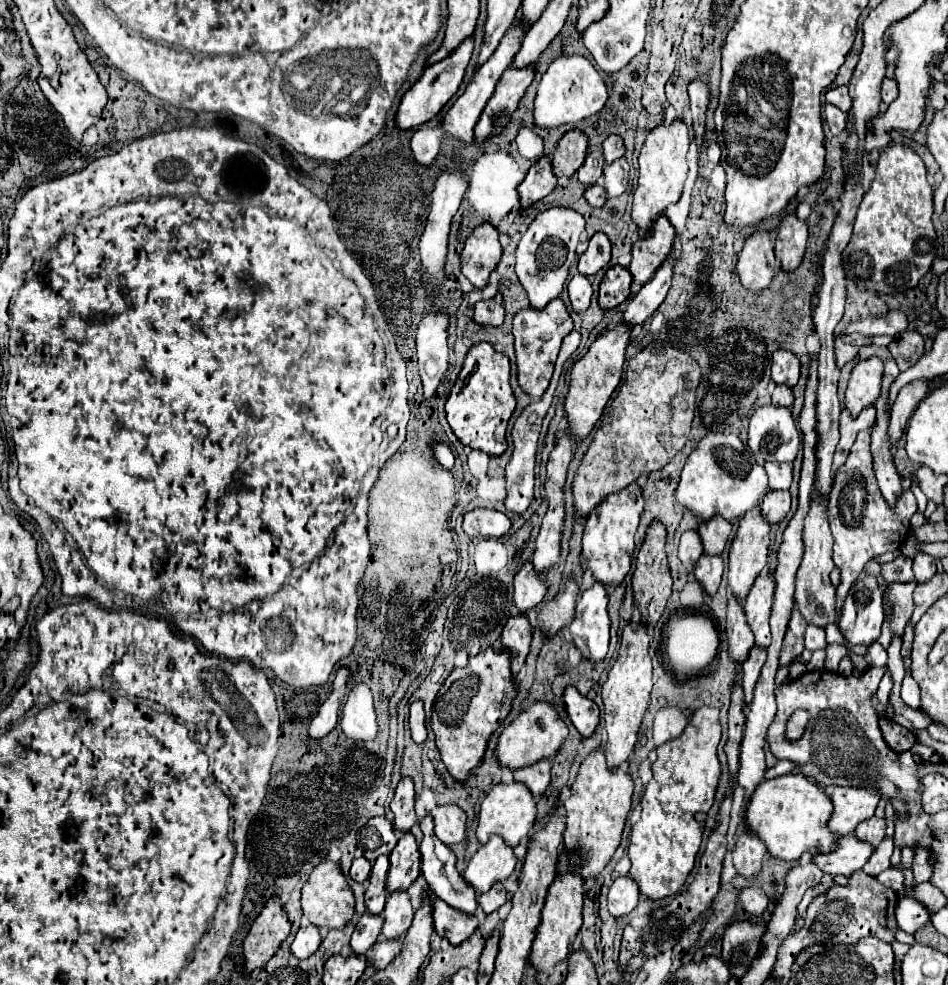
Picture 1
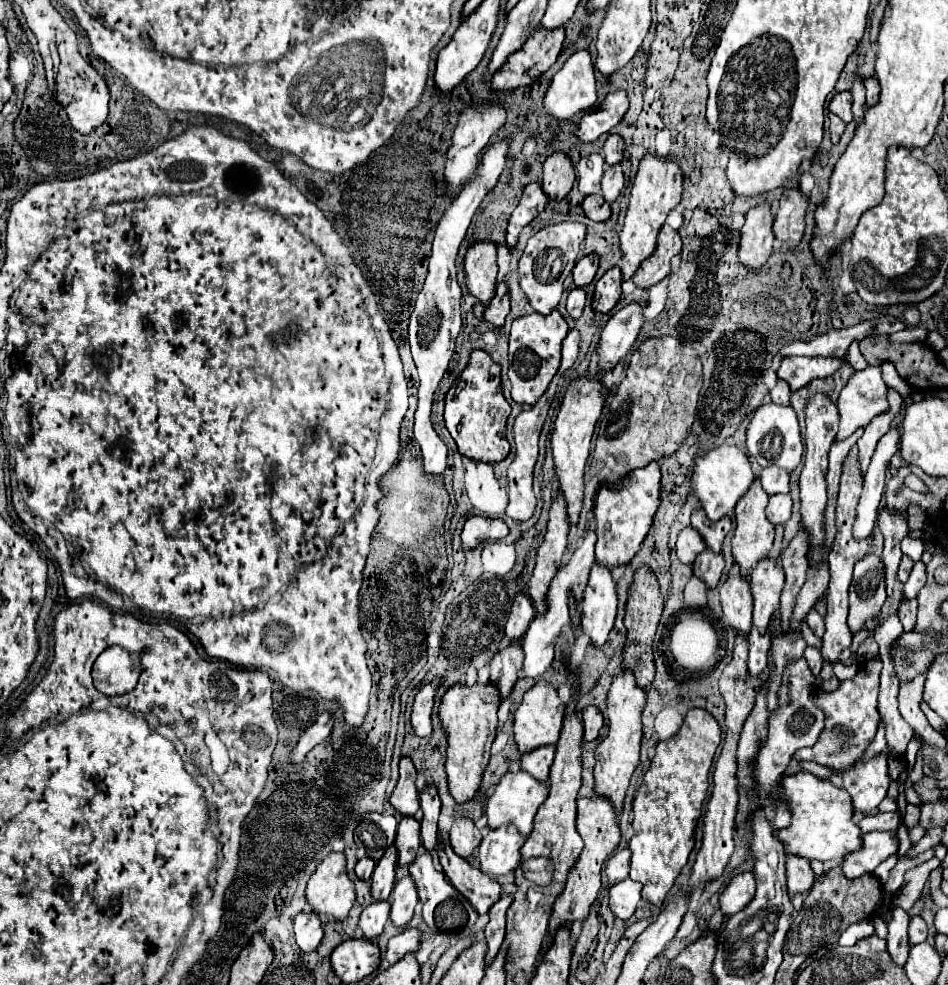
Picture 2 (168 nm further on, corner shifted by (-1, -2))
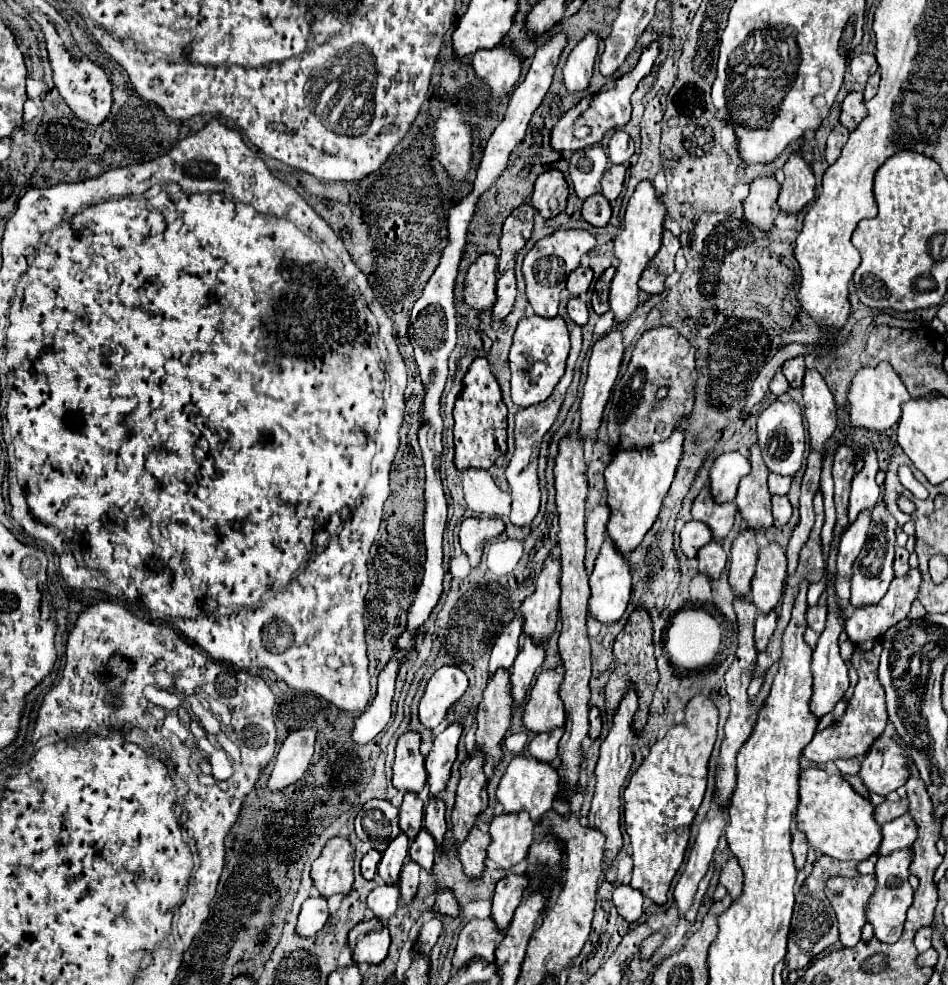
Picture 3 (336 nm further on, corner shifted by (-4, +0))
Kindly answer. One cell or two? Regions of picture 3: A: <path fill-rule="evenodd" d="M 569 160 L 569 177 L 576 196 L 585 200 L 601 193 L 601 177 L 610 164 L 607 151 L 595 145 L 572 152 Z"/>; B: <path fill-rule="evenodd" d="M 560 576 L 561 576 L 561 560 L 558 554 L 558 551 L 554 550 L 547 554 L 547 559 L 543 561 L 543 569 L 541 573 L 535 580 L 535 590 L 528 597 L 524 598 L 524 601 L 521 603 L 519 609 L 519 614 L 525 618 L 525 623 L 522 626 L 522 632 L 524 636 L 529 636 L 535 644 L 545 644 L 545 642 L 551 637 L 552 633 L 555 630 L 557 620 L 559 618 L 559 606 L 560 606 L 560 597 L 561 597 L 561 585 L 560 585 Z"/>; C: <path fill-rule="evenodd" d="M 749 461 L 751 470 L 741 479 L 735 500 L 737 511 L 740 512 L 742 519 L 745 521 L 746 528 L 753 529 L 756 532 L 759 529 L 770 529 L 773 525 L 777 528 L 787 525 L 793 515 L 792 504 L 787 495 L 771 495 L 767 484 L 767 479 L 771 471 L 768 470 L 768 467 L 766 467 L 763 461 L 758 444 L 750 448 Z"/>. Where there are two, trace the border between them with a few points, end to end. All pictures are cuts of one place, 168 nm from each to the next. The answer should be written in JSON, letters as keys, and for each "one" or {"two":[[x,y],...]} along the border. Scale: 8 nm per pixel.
{"A":"one","B":"one","C":{"two":[[773,496],[770,499],[770,512],[774,524]]}}

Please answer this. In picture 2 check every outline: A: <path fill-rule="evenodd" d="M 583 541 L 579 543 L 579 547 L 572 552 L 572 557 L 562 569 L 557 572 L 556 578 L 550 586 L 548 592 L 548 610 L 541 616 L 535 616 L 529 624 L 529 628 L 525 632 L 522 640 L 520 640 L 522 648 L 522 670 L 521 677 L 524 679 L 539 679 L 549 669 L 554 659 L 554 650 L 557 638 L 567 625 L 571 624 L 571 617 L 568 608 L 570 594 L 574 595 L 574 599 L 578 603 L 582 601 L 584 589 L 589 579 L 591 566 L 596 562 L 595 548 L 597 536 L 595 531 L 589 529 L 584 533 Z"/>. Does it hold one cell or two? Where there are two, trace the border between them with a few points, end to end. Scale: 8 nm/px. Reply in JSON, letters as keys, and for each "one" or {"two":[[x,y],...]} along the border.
{"A":"one"}

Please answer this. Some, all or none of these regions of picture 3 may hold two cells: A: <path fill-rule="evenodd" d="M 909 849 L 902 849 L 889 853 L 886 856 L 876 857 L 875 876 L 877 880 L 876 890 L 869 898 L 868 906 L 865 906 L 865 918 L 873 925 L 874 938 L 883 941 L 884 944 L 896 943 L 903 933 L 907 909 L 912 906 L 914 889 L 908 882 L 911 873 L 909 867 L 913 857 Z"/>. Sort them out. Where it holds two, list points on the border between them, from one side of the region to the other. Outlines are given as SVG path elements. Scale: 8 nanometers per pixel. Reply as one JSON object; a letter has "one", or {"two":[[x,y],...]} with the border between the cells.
{"A":"one"}

